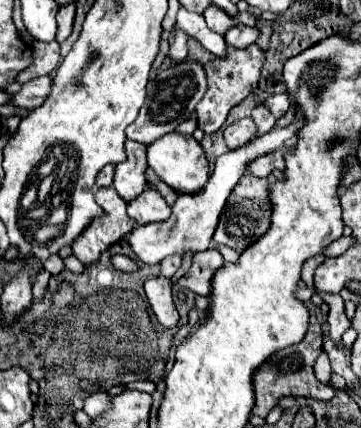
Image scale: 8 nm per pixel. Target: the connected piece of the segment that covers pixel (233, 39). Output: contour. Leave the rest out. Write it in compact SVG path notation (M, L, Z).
M235 25L235 27L229 29L227 35L225 35L227 43L229 43L229 45L235 45L235 47L239 47L239 49L243 49L243 47L255 43L257 37L259 37L259 27L257 27L257 25L255 25L255 27Z

